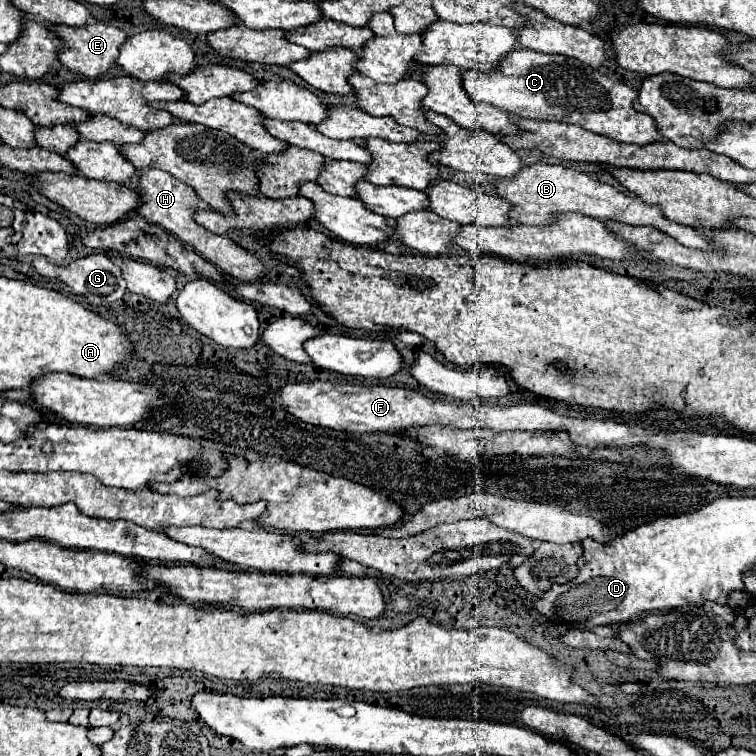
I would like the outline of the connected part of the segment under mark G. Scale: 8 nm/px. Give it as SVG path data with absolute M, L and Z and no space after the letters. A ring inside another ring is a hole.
M92 253L84 259L76 259L72 265L68 267L58 267L50 261L46 261L44 257L36 257L34 259L34 269L42 275L42 277L50 277L50 279L56 279L56 281L62 281L66 283L74 295L80 295L80 297L86 297L86 301L90 305L112 305L114 301L122 299L122 295L126 293L126 281L122 281L120 273L118 273L118 265L114 265L110 261L108 255L104 253Z

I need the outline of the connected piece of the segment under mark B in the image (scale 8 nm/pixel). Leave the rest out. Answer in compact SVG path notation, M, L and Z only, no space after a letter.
M542 163L526 165L522 169L522 173L516 173L514 177L498 179L494 183L494 189L496 189L498 197L502 197L510 203L510 207L512 207L510 219L514 219L516 223L548 225L554 215L574 211L574 213L582 213L588 217L612 219L612 221L628 223L628 225L652 225L658 231L668 233L670 237L674 237L678 243L682 243L686 247L710 249L710 241L704 233L700 233L692 227L686 227L686 225L666 221L666 217L662 217L662 211L658 207L644 205L644 201L638 201L638 197L634 197L632 193L620 193L612 185L594 181L588 175L568 169L568 167L562 167L562 165L542 165Z

